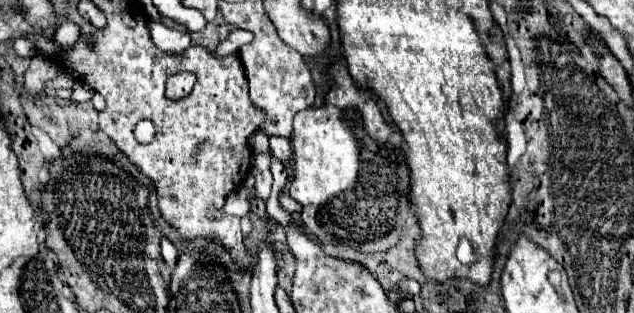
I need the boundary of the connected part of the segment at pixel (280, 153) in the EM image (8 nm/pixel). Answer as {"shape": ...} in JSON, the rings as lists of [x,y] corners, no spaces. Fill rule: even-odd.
{"shape":[[[271,138],[269,140],[269,144],[271,144],[271,152],[273,152],[273,156],[277,158],[277,160],[281,160],[281,164],[287,168],[287,166],[291,166],[293,164],[293,160],[291,160],[291,144],[287,142],[287,140],[283,140],[283,138]]]}

